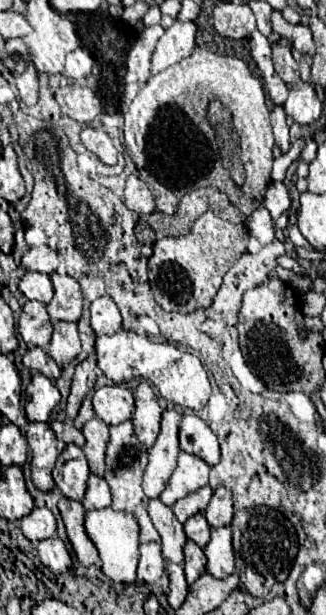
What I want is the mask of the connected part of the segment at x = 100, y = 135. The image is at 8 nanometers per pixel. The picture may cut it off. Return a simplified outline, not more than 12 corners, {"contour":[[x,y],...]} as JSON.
{"contour":[[87,126],[81,142],[109,166],[117,150],[105,130]]}

